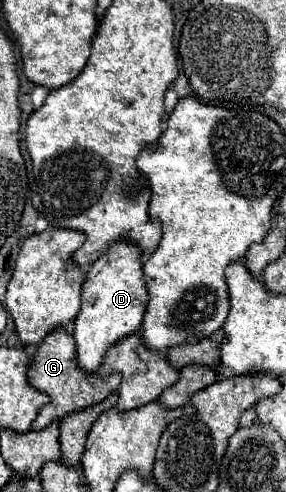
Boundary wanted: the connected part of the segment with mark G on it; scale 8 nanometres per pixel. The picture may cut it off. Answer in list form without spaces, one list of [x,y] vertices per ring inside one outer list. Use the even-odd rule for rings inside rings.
[[[57,328],[51,334],[47,334],[47,338],[43,338],[43,342],[37,346],[37,352],[31,358],[27,378],[35,390],[39,390],[51,398],[51,402],[41,408],[39,416],[33,422],[35,432],[43,430],[47,424],[59,420],[61,416],[67,416],[71,412],[79,412],[79,410],[85,410],[93,404],[103,402],[121,384],[119,374],[111,374],[109,378],[99,378],[99,376],[85,376],[83,378],[81,376],[79,368],[75,368],[75,340],[67,332],[67,328]]]

